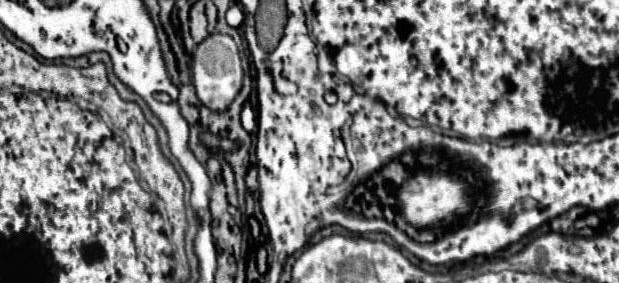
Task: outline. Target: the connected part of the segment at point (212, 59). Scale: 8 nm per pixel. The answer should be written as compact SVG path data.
M211 34L197 48L191 58L192 84L201 103L211 110L225 110L237 96L243 80L242 61L237 44L231 36Z

